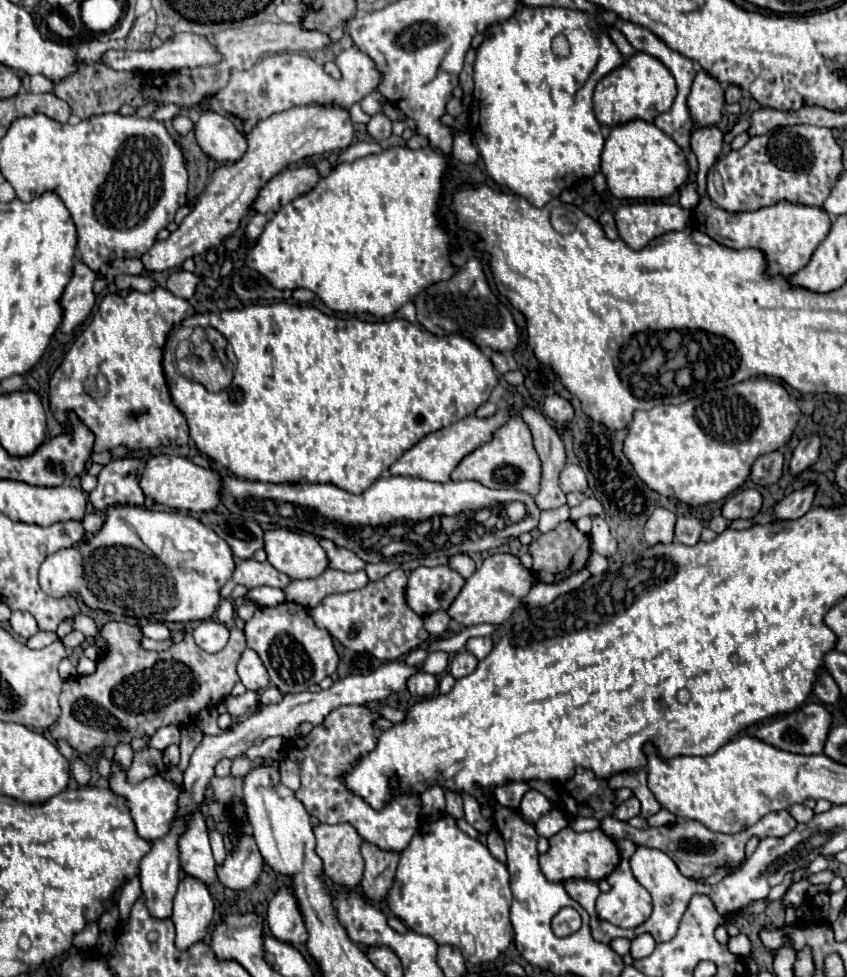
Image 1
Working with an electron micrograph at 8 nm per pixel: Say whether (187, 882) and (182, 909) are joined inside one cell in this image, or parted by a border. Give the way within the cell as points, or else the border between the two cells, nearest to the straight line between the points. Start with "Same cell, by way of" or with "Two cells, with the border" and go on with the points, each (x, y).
Same cell, by way of (181, 908)

